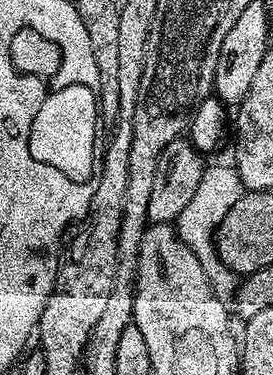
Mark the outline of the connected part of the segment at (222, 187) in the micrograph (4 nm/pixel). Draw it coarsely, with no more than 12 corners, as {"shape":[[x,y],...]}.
{"shape":[[208,164],[181,211],[179,238],[211,286],[234,294],[215,228],[244,192],[234,164]]}

